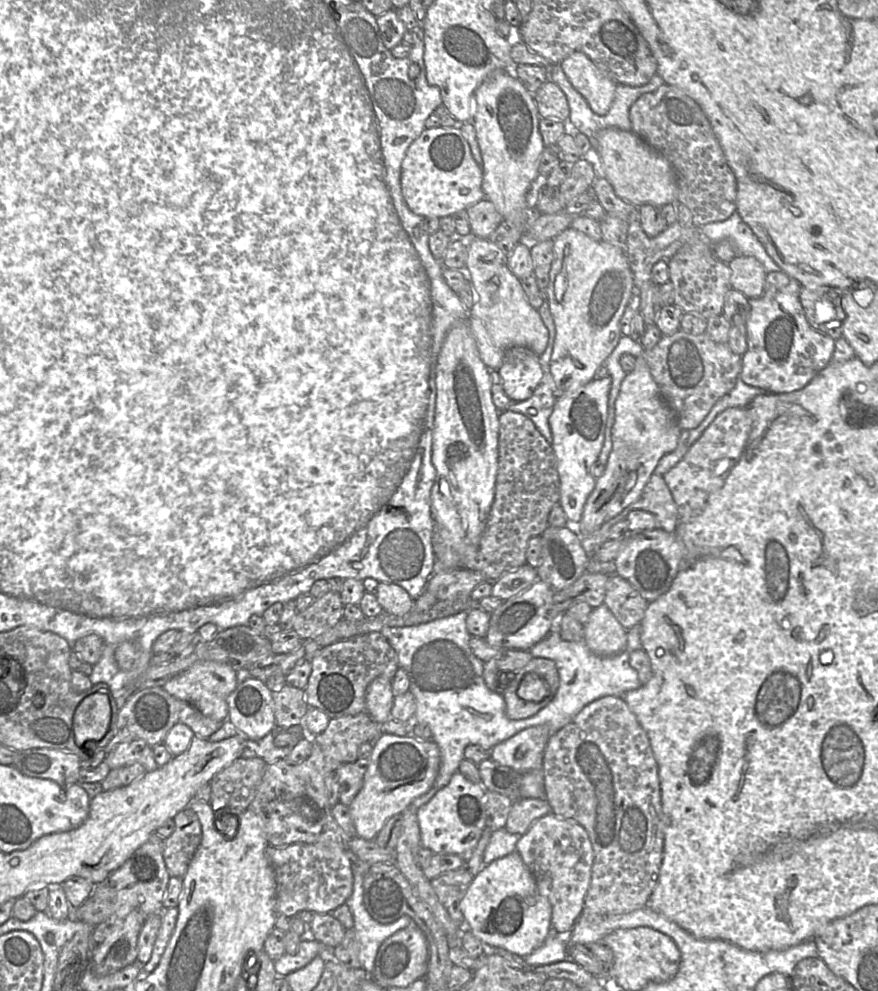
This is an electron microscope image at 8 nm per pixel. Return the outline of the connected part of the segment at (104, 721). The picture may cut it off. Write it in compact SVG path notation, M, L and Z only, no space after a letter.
M95 693L86 697L76 708L73 731L81 748L95 748L107 734L112 719L112 707L107 694Z

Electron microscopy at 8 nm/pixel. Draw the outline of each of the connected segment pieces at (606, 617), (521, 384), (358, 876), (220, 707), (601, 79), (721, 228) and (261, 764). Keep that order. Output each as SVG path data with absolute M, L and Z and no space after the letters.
M605 604L592 609L584 624L584 642L592 653L600 657L617 655L627 649L627 640L628 631Z
M511 347L496 371L507 396L514 402L525 401L539 385L543 370L539 355L528 347Z
M357 863L352 864L352 872L353 891L346 905L354 919L351 929L355 931L360 944L361 968L370 973L381 944L396 932L415 924L409 916L403 916L390 924L382 924L373 919L364 904L364 873Z
M201 661L175 676L162 687L172 696L193 705L203 715L225 721L228 718L228 697L238 683L237 670L232 666L216 661Z
M581 52L571 53L559 65L591 110L598 115L606 114L614 99L617 84Z
M736 211L724 221L702 225L700 232L710 245L723 239L730 240L734 244L738 256L756 258L764 266L767 273L782 271Z
M238 758L209 782L209 804L216 814L240 815L252 803L267 763L261 758Z

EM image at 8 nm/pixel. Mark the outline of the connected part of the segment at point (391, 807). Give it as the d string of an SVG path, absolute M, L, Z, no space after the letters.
M382 734L373 744L361 790L348 806L356 836L373 840L386 821L408 808L414 799L428 792L438 775L440 749L435 741L410 736Z

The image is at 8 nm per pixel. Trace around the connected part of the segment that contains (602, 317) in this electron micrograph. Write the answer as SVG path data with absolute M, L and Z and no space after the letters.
M568 228L553 240L547 299L555 325L549 365L556 398L588 384L622 337L620 320L634 294L626 252Z

